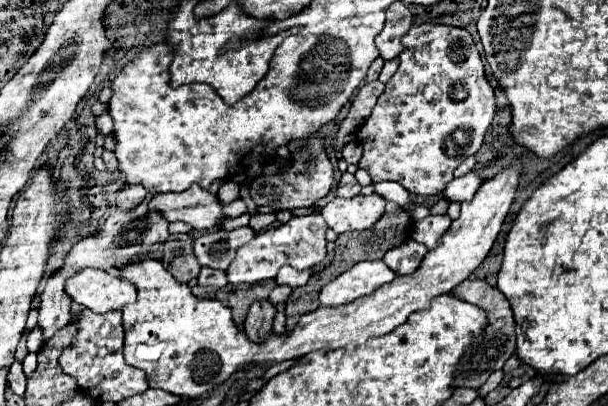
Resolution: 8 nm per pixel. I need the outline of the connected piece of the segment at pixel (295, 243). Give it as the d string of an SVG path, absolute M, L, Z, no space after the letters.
M293 216L287 224L259 232L249 244L245 244L237 250L235 260L227 268L229 284L243 286L243 284L257 284L267 278L275 278L279 268L285 264L289 264L297 270L311 268L313 264L321 262L327 254L325 230L327 230L327 224L323 220L323 216Z

